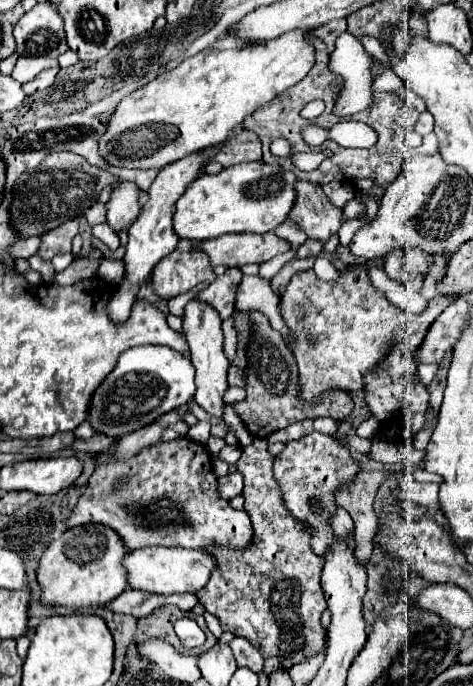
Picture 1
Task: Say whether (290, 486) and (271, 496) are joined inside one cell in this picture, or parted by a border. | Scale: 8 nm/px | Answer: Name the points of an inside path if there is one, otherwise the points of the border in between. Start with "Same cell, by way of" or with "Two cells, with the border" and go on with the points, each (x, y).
Two cells, with the border (275, 457), (274, 477), (284, 496), (284, 501), (288, 503), (291, 512), (307, 524), (313, 536)

